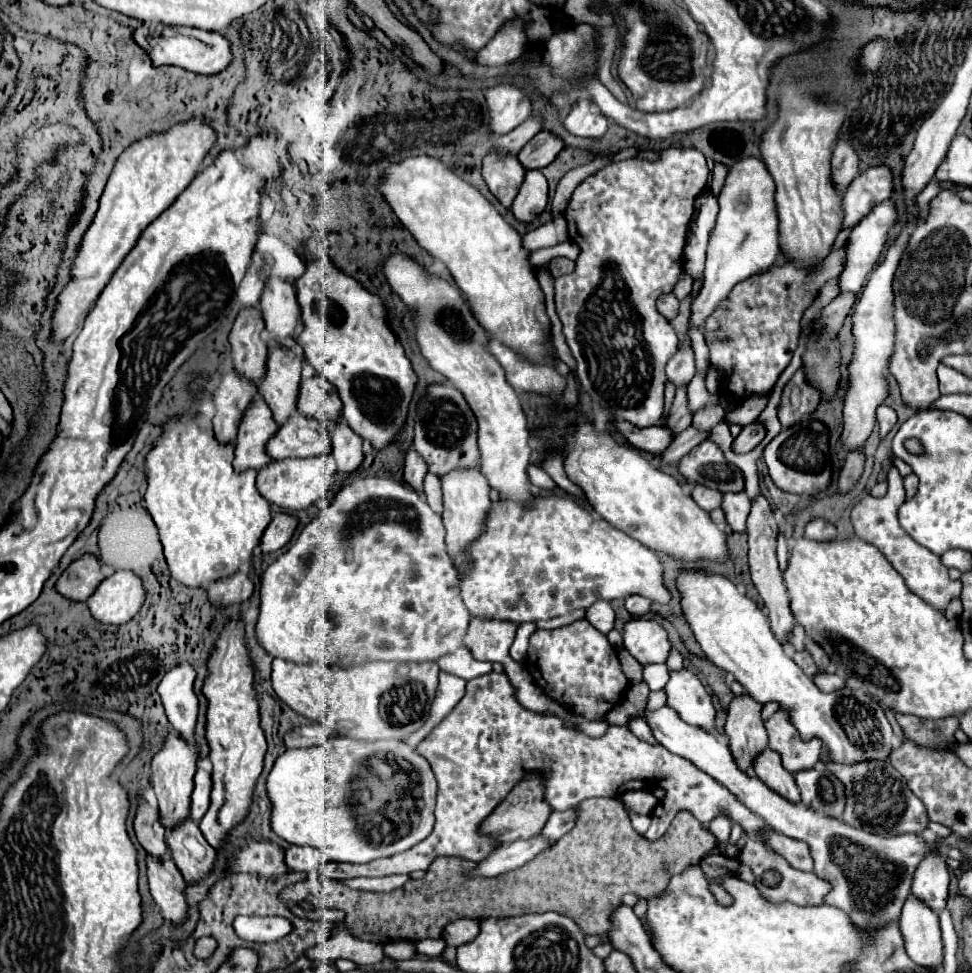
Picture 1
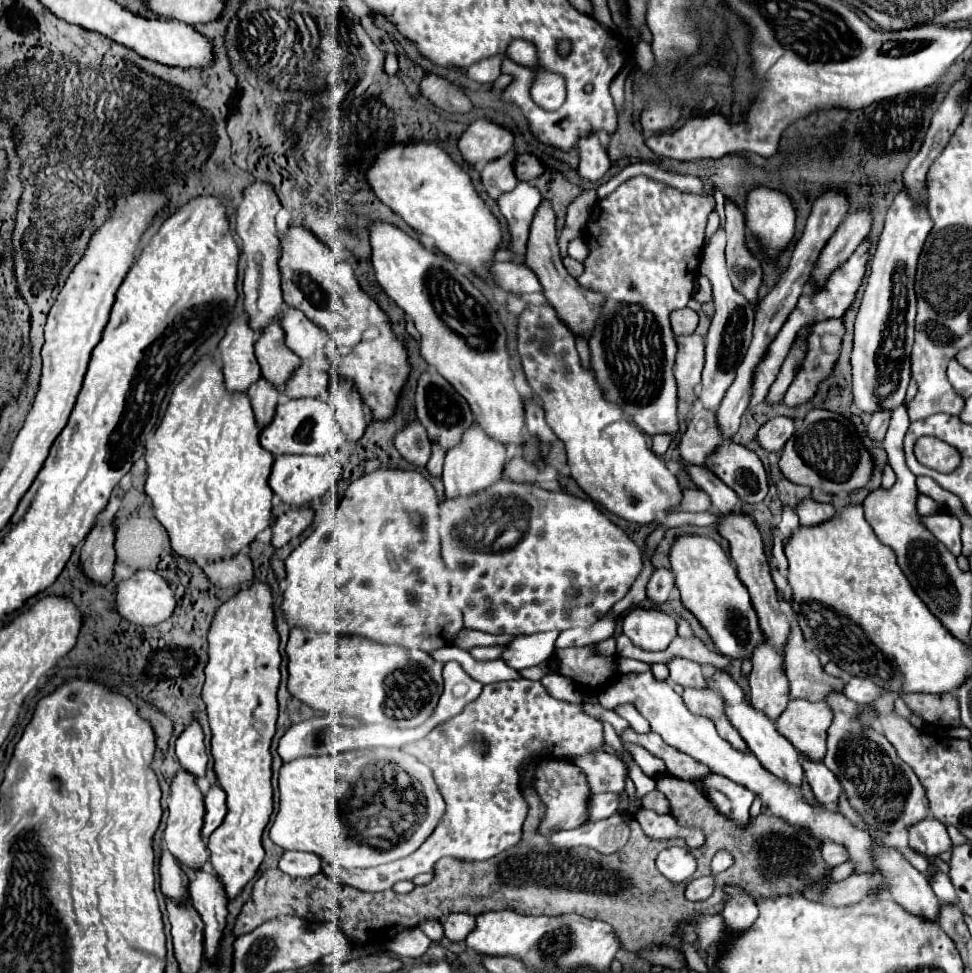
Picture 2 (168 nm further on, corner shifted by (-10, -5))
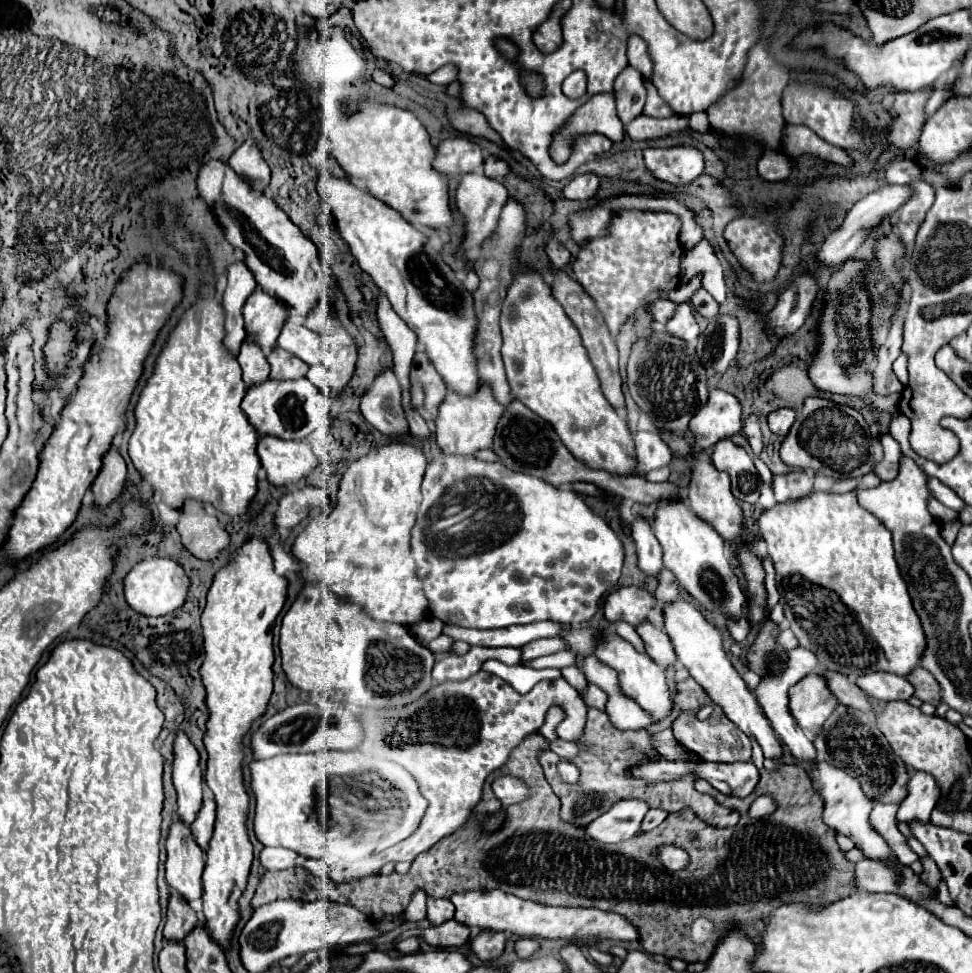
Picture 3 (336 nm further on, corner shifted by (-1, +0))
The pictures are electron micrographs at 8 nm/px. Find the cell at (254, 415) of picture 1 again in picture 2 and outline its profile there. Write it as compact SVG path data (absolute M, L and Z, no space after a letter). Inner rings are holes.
M261 376L257 382L253 382L253 386L249 386L247 394L251 398L259 428L265 428L275 414L275 406L279 402L281 392L277 390L277 386L269 386L269 382L265 382L265 378Z

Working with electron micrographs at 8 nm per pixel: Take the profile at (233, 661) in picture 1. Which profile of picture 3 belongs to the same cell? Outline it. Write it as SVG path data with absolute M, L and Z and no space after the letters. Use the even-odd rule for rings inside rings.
M252 539L236 551L232 563L224 565L216 573L200 617L206 653L200 677L206 689L206 707L210 713L204 731L204 745L208 751L204 781L212 789L218 805L214 833L206 851L202 901L208 933L224 949L228 949L230 933L240 919L238 899L246 887L254 859L254 847L246 827L250 797L242 777L242 739L250 731L252 723L266 713L268 699L272 695L272 627L284 601L286 579L274 573L268 545L260 539Z

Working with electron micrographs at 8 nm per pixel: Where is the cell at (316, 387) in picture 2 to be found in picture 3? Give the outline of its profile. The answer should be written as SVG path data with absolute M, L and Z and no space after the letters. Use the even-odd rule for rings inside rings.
M276 347L270 355L268 355L268 363L270 363L270 377L276 381L294 381L294 379L302 379L308 373L308 365L304 361L300 361L298 357L290 355L288 351Z

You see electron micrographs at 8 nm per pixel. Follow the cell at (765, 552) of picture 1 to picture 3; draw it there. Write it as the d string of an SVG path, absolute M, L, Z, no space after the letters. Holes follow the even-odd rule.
M822 671L820 673L826 679L828 689L832 691L832 695L844 703L844 705L854 705L856 709L862 709L866 713L870 713L870 703L868 703L868 695L862 693L862 689L858 685L854 685L846 675L838 673L838 671Z

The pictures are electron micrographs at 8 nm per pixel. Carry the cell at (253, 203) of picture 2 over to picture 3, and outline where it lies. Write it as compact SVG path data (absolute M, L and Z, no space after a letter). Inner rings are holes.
M246 141L244 145L240 145L232 153L228 165L236 171L238 177L248 181L254 191L264 193L266 187L270 185L270 167L264 163L264 159L260 157L260 151L252 141Z

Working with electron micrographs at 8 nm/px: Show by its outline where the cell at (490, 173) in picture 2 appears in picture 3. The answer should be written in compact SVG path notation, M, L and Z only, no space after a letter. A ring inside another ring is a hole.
M468 173L456 189L456 205L466 217L466 249L476 249L496 229L500 209L508 199L502 181L482 173Z

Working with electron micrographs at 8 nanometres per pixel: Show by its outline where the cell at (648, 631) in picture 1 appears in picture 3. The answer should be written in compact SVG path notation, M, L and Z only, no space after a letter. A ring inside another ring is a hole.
M622 587L610 593L604 601L604 615L610 623L630 623L634 629L646 621L652 625L664 625L662 605L654 595L640 587Z

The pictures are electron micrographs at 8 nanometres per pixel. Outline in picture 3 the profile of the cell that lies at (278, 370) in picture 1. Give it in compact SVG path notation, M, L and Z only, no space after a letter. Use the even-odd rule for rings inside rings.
M256 289L244 305L246 341L258 345L264 355L268 355L276 347L276 337L280 335L280 329L286 319L286 305L276 301L262 289Z

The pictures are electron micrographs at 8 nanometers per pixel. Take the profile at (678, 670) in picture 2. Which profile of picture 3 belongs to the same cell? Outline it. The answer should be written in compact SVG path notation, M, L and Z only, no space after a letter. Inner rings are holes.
M646 623L646 625L640 625L640 629L636 629L636 631L642 637L650 659L654 659L662 667L676 667L678 659L676 659L676 653L672 649L670 637L664 633L664 629Z

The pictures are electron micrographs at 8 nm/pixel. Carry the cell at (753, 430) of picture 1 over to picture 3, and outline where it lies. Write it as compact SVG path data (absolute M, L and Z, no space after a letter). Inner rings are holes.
M776 409L774 413L768 415L768 427L772 433L784 437L792 427L794 419L796 419L796 413L792 409Z

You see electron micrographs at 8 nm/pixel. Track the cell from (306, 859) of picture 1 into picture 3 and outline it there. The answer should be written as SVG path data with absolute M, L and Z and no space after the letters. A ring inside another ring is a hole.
M264 847L260 853L260 863L264 869L278 871L278 869L292 869L296 867L298 855L292 849L284 847Z

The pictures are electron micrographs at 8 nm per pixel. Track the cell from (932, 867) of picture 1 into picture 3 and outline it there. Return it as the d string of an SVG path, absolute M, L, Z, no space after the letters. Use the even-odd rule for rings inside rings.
M908 769L908 773L910 773L910 781L908 781L910 791L906 801L900 805L896 817L906 825L910 825L912 821L920 821L926 825L930 823L930 813L940 797L938 785L936 781L932 781L928 773L920 773L912 769Z

